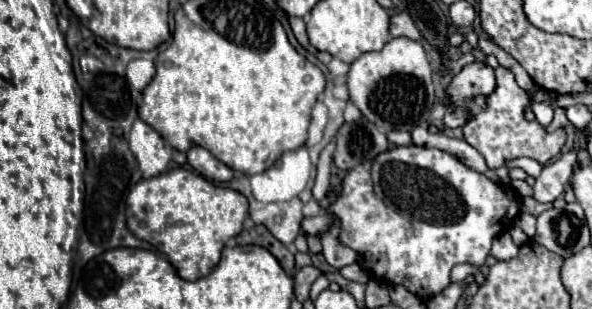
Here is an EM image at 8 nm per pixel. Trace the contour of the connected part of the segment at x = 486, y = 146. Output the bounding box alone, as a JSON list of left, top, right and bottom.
[463,66,565,168]

